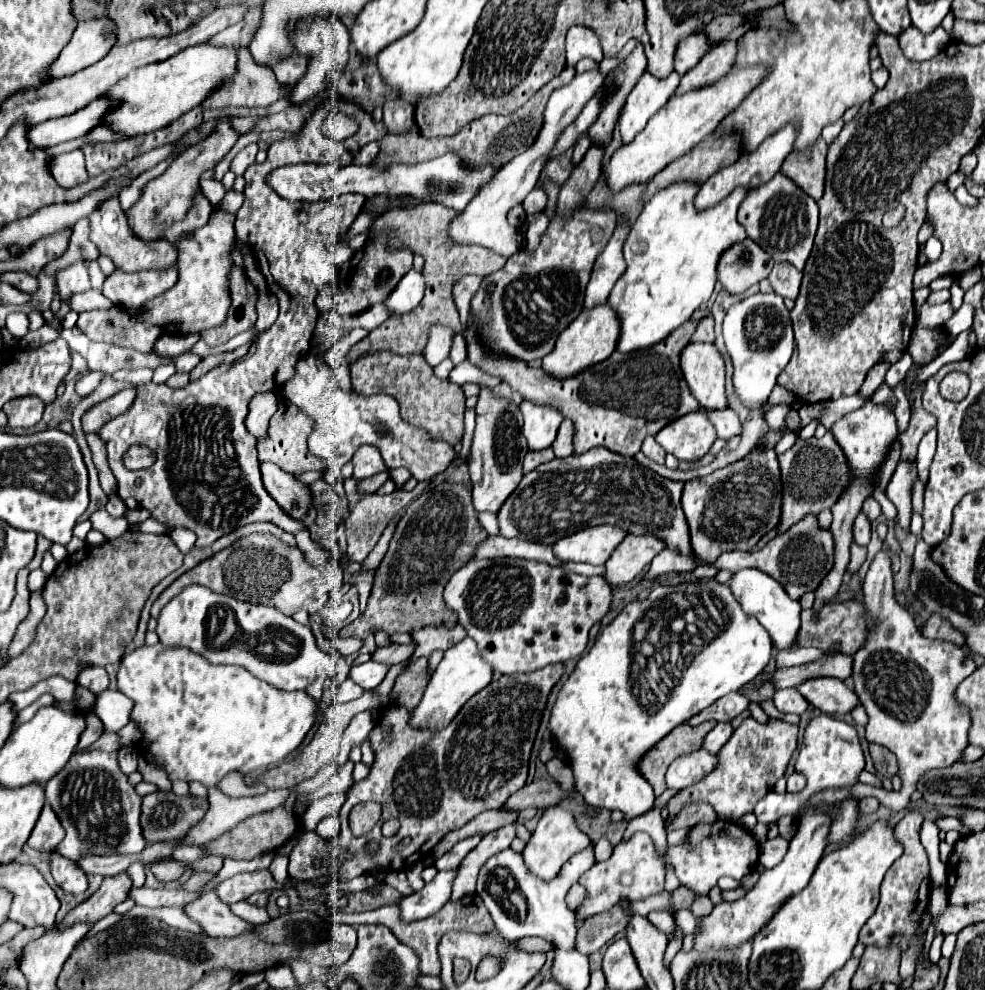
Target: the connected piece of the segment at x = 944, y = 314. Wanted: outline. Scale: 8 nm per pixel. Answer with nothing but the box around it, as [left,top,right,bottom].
[916,302,954,328]

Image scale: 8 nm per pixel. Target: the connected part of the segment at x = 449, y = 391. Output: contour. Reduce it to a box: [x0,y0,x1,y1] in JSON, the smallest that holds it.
[350,352,466,444]

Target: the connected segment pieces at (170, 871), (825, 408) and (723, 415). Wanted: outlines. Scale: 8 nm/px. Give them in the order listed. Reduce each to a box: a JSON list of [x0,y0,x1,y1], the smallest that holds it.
[[152,860,186,882],[798,392,872,430],[700,408,740,438]]

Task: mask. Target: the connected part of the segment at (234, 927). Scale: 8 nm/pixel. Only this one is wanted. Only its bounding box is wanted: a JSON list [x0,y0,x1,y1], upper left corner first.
[184,892,252,936]

